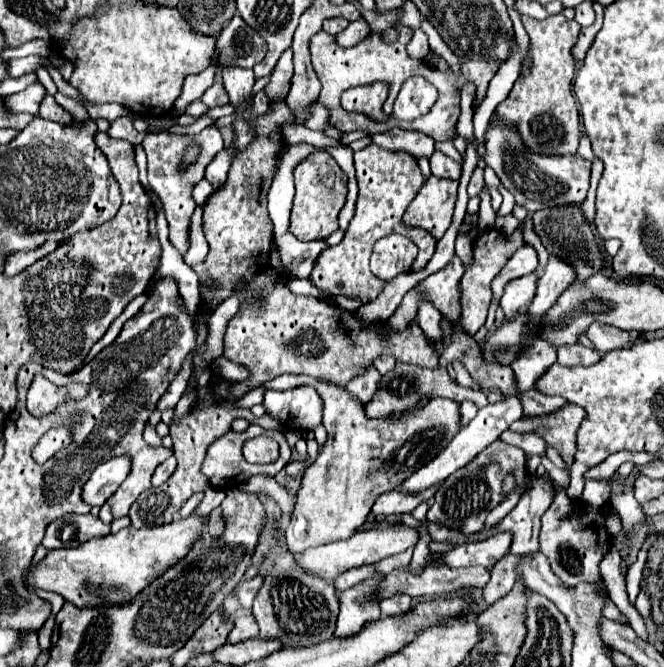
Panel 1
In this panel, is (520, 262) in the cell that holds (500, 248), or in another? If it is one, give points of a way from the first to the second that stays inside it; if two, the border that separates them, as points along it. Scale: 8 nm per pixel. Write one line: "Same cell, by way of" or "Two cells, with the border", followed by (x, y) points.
Two cells, with the border (492, 297), (491, 285), (493, 279), (500, 273), (500, 270), (506, 265), (512, 254), (515, 254), (516, 250), (519, 250), (527, 243)

